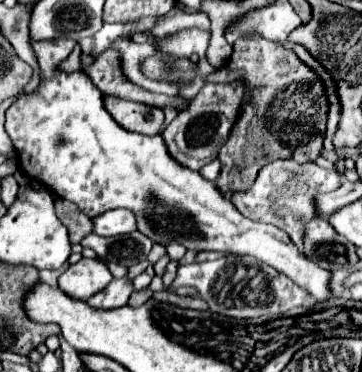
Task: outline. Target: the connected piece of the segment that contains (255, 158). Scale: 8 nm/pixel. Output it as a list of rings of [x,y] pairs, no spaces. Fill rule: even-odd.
[[[262,37],[238,39],[230,59],[214,75],[210,75],[208,81],[226,83],[234,79],[246,79],[248,101],[242,107],[228,141],[218,153],[218,159],[222,161],[218,189],[224,195],[246,189],[256,179],[260,167],[274,159],[288,157],[298,163],[308,163],[320,157],[330,107],[326,87],[316,71],[308,67],[294,51],[276,41]]]

